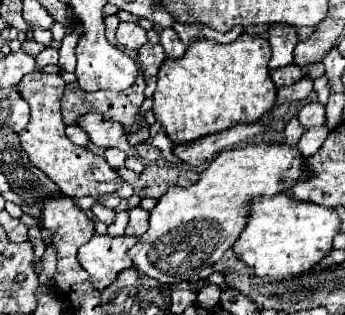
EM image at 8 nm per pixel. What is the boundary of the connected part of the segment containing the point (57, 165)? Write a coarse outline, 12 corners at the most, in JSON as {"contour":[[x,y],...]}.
{"contour":[[30,72],[20,142],[66,196],[110,196],[122,178],[64,134],[60,74]]}

